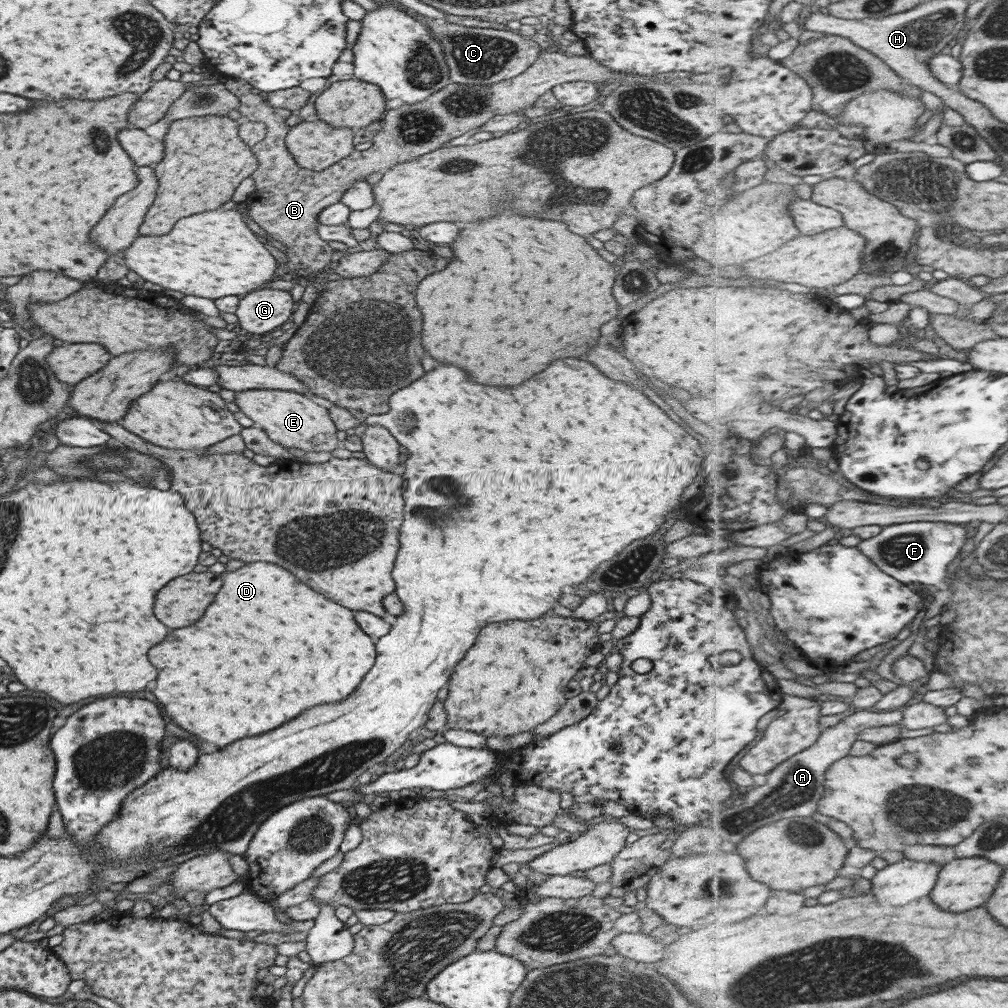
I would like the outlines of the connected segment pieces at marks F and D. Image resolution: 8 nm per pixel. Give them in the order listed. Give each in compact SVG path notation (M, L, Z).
M907 522L884 526L881 534L862 540L858 546L873 562L879 562L879 566L883 566L883 570L887 570L886 573L893 578L906 584L918 582L940 588L948 582L947 566L957 558L957 554L965 546L965 540L972 538L972 534L967 532L964 525L955 523Z
M253 562L221 578L223 586L201 620L171 630L157 650L155 646L149 650L149 662L157 668L155 700L173 724L197 736L199 742L211 742L219 750L239 738L269 732L307 708L341 702L373 666L373 639L353 622L353 612L309 590L287 570L269 562Z

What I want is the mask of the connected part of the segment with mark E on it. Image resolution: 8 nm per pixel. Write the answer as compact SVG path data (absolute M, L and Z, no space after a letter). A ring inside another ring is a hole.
M245 390L235 393L233 402L239 408L241 413L254 422L254 426L258 426L265 431L269 440L285 447L285 448L299 448L305 453L307 452L331 452L339 447L335 432L337 427L329 418L328 409L319 405L310 397L296 394L295 392L283 390Z

